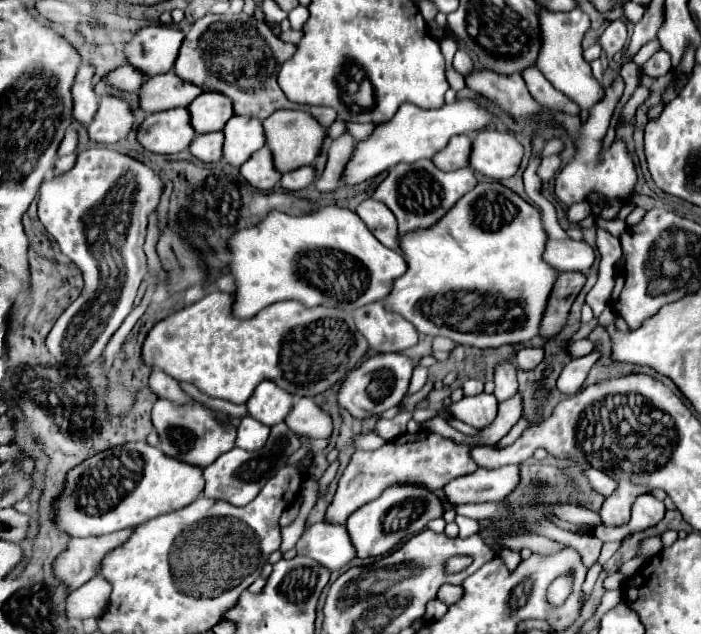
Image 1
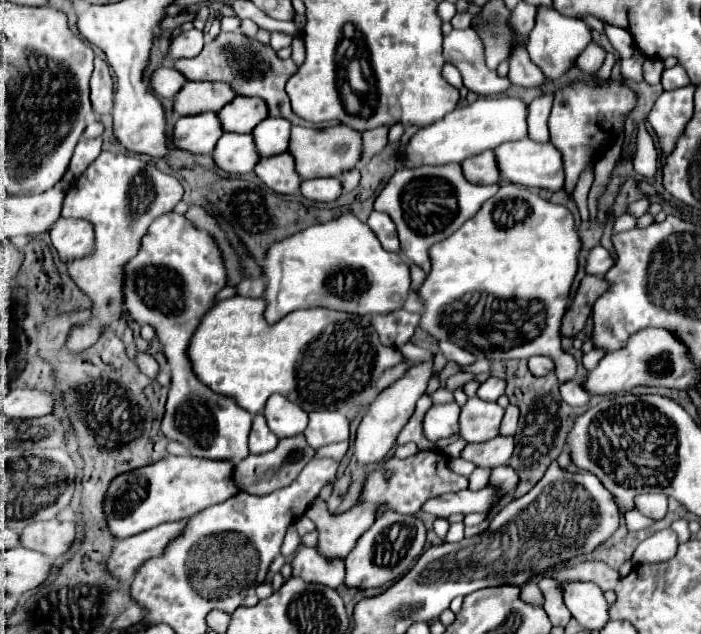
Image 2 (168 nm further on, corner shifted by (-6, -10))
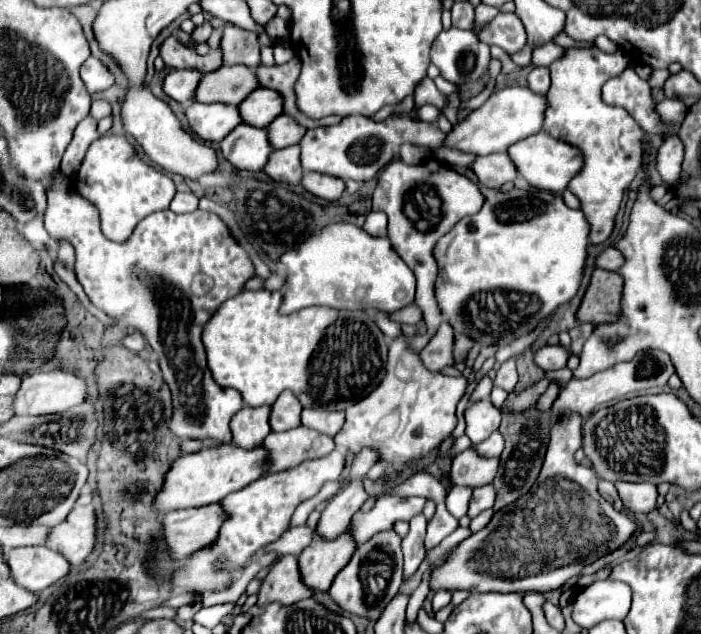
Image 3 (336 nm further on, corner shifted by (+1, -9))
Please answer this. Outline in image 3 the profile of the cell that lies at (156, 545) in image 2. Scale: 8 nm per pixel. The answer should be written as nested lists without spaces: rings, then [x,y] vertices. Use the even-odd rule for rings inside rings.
[[[219,503],[167,513],[161,521],[161,533],[169,557],[183,559],[201,547],[209,547],[217,537],[221,519]]]

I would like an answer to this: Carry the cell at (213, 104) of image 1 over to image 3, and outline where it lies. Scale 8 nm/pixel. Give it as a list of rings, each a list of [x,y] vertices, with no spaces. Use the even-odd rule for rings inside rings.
[[[257,87],[245,97],[245,101],[241,101],[239,115],[243,123],[263,129],[269,121],[281,115],[281,95],[265,87]]]

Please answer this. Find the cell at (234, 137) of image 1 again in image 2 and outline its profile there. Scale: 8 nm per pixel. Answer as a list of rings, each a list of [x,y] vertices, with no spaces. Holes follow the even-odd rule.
[[[266,118],[264,122],[260,122],[252,132],[260,156],[266,158],[286,152],[290,140],[290,128],[292,128],[290,120],[284,118]]]

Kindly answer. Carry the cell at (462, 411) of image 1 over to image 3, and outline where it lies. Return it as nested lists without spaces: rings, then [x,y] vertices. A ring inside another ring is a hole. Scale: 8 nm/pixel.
[[[481,399],[467,407],[465,421],[467,421],[465,435],[471,439],[473,445],[477,445],[485,441],[495,429],[499,429],[501,411],[489,399]]]

